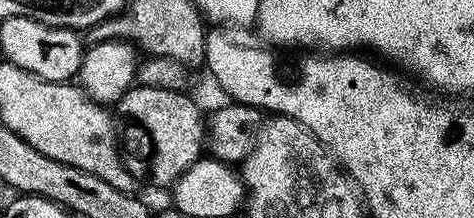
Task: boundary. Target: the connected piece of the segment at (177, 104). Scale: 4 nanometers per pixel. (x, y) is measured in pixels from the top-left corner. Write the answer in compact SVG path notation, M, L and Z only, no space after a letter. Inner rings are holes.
M132 86L127 93L114 105L113 116L117 121L117 135L123 153L123 161L136 181L152 184L155 188L170 189L195 160L200 159L205 152L205 116L199 113L199 108L190 100L187 92L173 90L153 90Z

